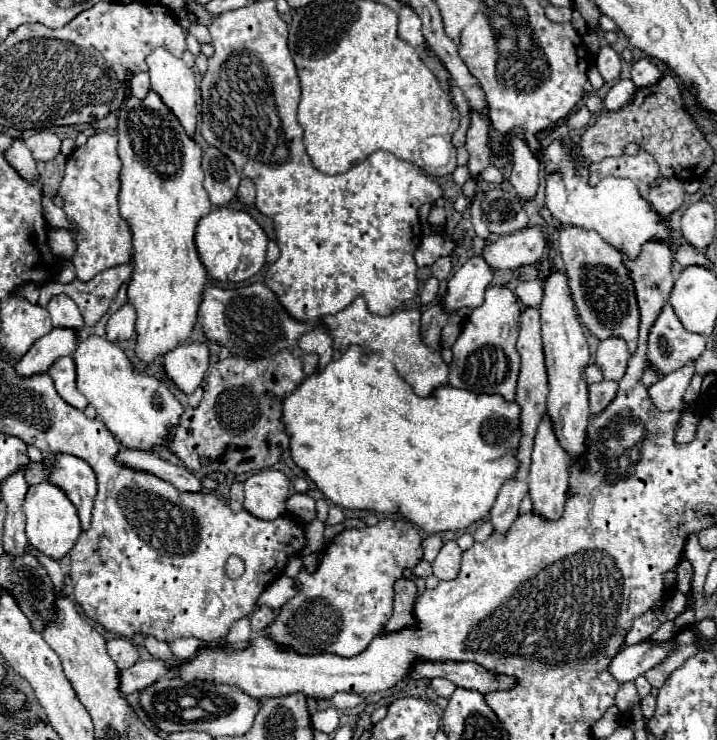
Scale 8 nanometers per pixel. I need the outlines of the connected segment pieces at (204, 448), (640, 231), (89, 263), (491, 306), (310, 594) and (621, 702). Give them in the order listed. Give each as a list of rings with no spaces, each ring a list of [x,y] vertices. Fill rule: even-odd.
[[[287,350],[261,360],[229,356],[223,362],[217,362],[207,376],[201,404],[183,410],[179,424],[169,428],[165,448],[189,470],[203,476],[211,472],[233,472],[241,476],[271,468],[289,448],[281,410],[283,398],[305,380],[301,360]]]
[[[559,140],[539,150],[537,158],[545,162],[549,170],[545,204],[559,222],[599,232],[607,244],[627,252],[629,258],[635,258],[643,242],[651,238],[671,240],[671,228],[665,226],[661,218],[651,210],[651,204],[639,196],[637,186],[629,178],[603,178],[597,186],[589,186],[587,164],[581,158],[575,158],[571,150],[565,148]]]
[[[97,132],[89,136],[89,140],[75,148],[69,154],[65,176],[59,184],[59,198],[63,200],[63,212],[69,222],[73,222],[73,228],[69,234],[73,236],[77,250],[71,258],[77,278],[87,282],[95,274],[119,266],[131,260],[131,230],[127,220],[119,212],[119,172],[121,172],[121,158],[117,154],[117,136],[111,132]]]
[[[489,286],[485,290],[485,302],[473,310],[453,344],[449,384],[471,392],[503,394],[503,398],[513,400],[519,376],[519,352],[515,346],[519,336],[519,316],[521,302],[517,294],[505,286]]]
[[[383,518],[375,526],[367,528],[353,528],[337,534],[323,550],[323,558],[315,574],[301,568],[299,572],[299,594],[293,596],[281,610],[275,622],[267,628],[269,638],[283,646],[291,646],[299,654],[337,654],[337,656],[357,656],[361,654],[375,634],[383,632],[391,616],[391,598],[393,598],[393,584],[395,578],[403,576],[405,568],[417,566],[423,558],[421,550],[421,536],[417,528],[407,520],[391,520]]]
[[[625,682],[619,686],[619,692],[617,692],[617,702],[615,706],[619,708],[621,714],[625,714],[631,706],[635,706],[639,702],[639,696],[637,696],[637,690],[635,690],[635,684],[633,682]]]

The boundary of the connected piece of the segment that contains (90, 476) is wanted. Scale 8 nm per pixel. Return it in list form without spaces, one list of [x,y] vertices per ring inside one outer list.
[[[61,454],[59,462],[55,464],[55,470],[51,470],[49,482],[57,484],[69,496],[81,518],[81,528],[87,530],[97,494],[97,480],[93,468],[77,456]]]

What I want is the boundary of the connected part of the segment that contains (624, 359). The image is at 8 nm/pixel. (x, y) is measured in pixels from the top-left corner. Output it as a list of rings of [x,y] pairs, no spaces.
[[[611,336],[607,340],[599,342],[595,360],[603,370],[603,376],[607,380],[615,380],[619,382],[625,374],[627,362],[629,362],[629,350],[627,350],[627,342],[619,336]]]

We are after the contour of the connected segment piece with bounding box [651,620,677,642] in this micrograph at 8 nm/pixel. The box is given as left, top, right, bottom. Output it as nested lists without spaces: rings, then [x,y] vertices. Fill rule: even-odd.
[[[667,620],[667,622],[663,622],[663,624],[657,628],[657,632],[655,632],[651,638],[655,638],[655,642],[663,642],[663,640],[667,640],[667,638],[673,638],[675,634],[677,634],[675,624],[673,624],[671,620]]]

